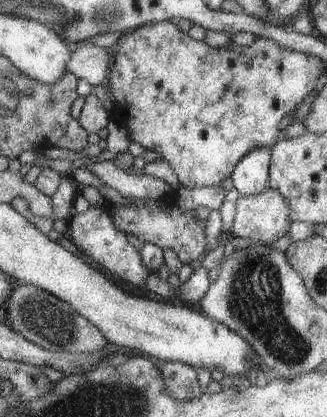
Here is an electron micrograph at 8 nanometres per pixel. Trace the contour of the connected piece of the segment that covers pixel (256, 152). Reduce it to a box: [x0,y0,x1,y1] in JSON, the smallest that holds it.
[231,148,271,195]

